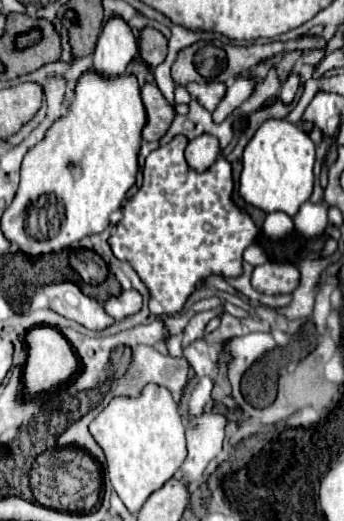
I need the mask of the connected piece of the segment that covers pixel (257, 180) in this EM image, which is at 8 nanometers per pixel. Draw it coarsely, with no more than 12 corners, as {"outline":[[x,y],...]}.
{"outline":[[265,121],[243,153],[241,197],[293,217],[313,193],[315,143]]}

